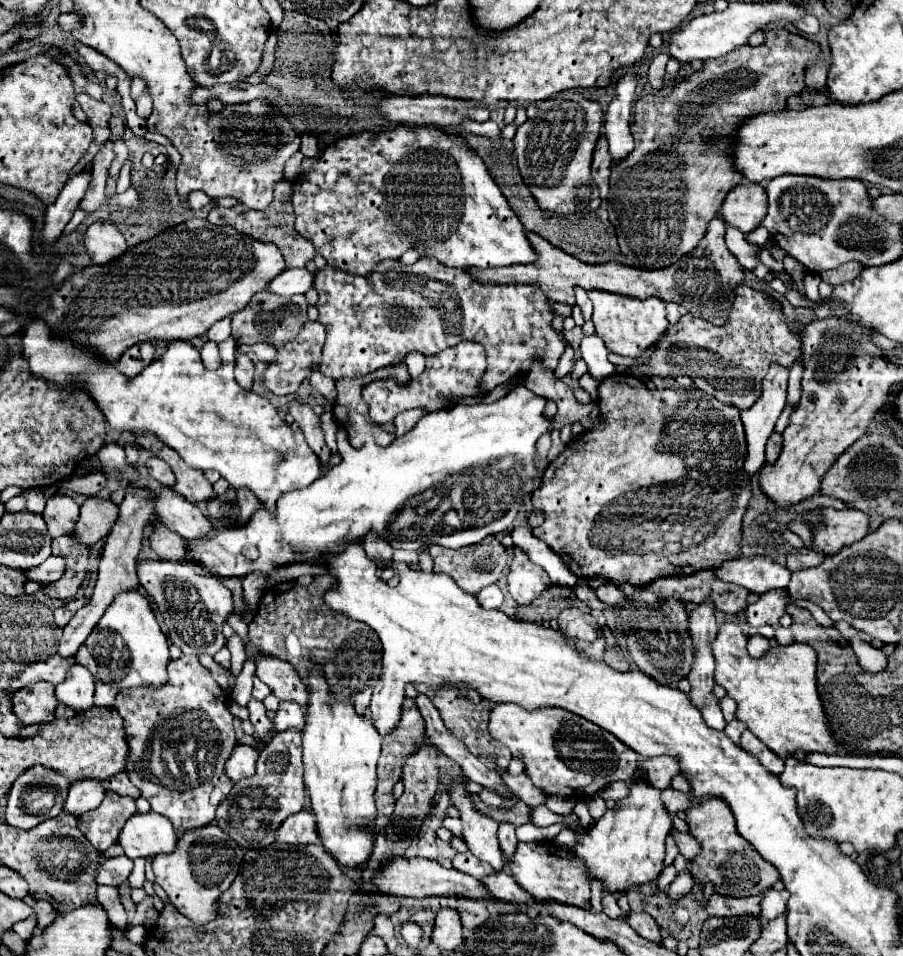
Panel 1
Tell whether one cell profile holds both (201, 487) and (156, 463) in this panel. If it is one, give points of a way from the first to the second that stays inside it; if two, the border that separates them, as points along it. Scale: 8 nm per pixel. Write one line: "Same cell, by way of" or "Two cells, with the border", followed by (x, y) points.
Two cells, with the border (155, 455), (159, 458), (162, 458), (171, 467), (174, 477), (176, 478), (176, 483), (174, 483), (173, 488)

